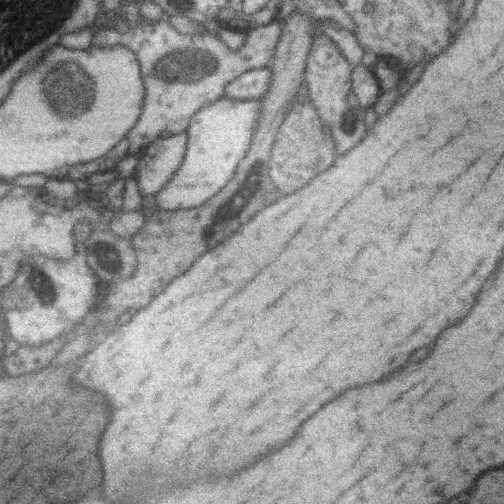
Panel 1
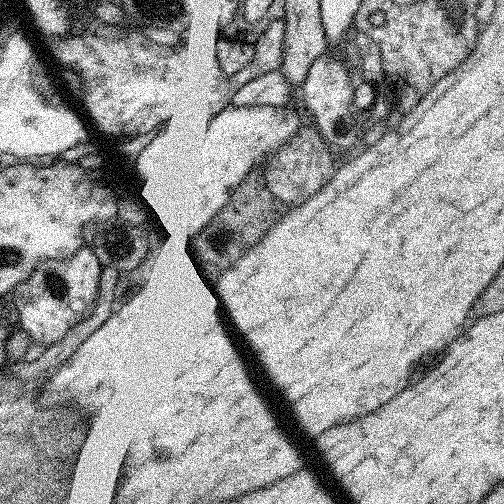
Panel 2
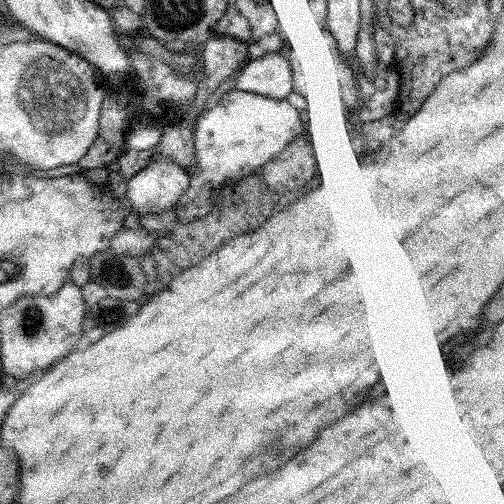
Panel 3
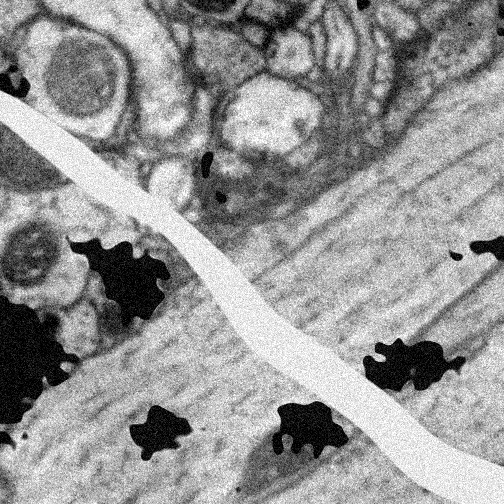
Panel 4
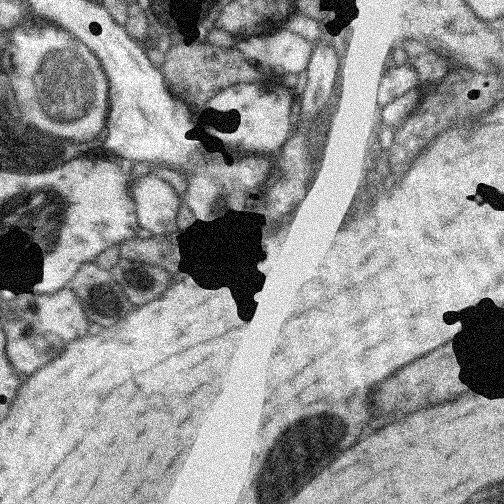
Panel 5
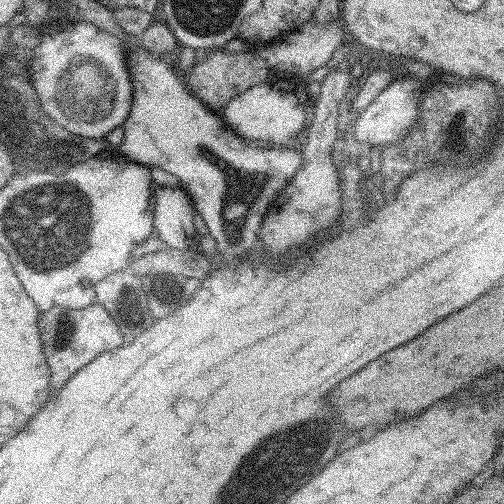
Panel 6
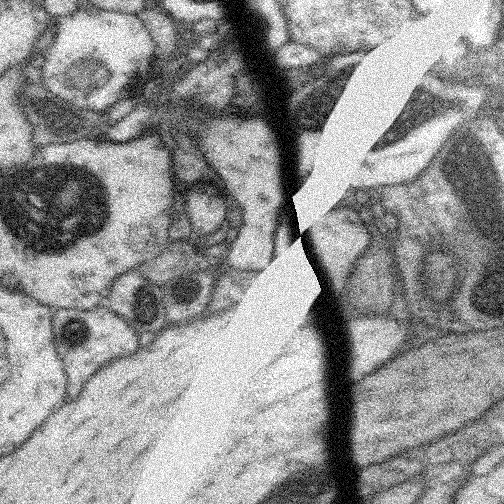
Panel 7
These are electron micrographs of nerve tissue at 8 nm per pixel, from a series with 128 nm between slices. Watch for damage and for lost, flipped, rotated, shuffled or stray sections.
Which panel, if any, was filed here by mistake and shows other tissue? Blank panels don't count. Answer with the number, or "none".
none

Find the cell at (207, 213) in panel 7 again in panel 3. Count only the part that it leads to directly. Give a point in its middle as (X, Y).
(157, 188)

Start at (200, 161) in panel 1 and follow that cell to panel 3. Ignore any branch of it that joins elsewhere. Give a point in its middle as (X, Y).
(242, 131)

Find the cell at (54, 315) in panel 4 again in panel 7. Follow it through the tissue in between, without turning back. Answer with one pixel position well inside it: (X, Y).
(89, 341)

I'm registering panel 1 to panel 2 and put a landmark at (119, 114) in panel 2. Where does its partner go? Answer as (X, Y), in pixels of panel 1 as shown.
(163, 107)

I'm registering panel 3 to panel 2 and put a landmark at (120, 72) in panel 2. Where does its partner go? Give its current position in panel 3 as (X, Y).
(142, 73)

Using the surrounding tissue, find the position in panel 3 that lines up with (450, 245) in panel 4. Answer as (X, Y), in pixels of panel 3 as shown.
(464, 252)

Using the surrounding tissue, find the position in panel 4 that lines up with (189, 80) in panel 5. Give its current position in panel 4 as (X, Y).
(220, 68)

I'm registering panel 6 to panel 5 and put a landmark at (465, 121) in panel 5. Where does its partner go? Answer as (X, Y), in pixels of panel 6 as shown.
(452, 117)

